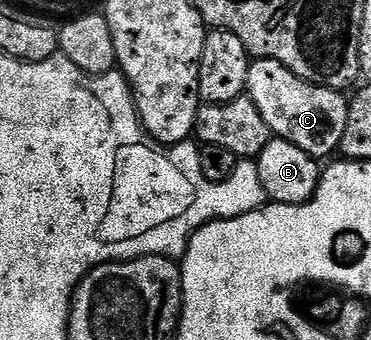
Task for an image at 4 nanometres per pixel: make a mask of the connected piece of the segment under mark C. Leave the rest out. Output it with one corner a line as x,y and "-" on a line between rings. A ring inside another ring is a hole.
260,57
252,60
249,67
246,96
251,97
253,103
257,103
261,119
265,119
275,137
293,143
293,147
301,147
301,151
316,159
324,159
323,157
338,150
341,135
345,135
349,104
348,98
340,90
309,83
293,75
289,67
273,59

